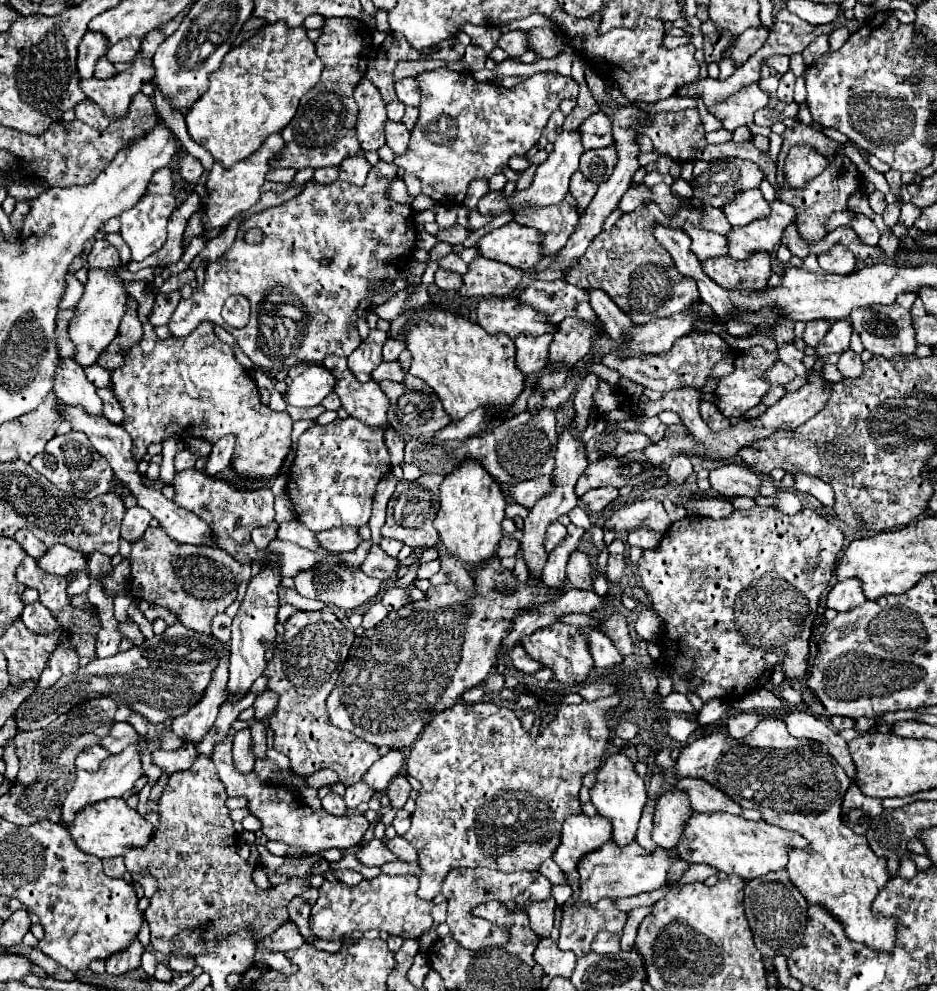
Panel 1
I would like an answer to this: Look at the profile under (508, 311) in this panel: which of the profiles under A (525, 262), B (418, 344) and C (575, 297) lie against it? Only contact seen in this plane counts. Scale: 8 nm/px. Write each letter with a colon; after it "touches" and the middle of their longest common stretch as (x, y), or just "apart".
A: apart
B: touches (492, 333)
C: touches (535, 310)

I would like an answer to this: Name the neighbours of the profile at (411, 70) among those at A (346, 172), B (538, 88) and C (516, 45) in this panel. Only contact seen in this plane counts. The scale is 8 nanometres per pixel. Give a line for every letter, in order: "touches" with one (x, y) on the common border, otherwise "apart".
A: apart
B: touches (429, 70)
C: apart

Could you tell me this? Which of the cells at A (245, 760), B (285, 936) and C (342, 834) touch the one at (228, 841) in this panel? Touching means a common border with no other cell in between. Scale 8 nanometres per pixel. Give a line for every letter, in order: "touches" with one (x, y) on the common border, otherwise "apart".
A: apart
B: touches (275, 929)
C: touches (218, 777)

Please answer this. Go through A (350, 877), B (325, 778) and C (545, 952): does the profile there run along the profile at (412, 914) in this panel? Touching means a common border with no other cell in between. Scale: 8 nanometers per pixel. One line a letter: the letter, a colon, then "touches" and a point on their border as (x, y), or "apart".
A: touches (349, 885)
B: apart
C: apart

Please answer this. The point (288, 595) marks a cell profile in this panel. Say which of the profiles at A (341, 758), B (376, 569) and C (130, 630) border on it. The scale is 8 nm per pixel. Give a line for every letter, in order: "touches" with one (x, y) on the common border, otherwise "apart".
A: touches (311, 610)
B: apart
C: apart

